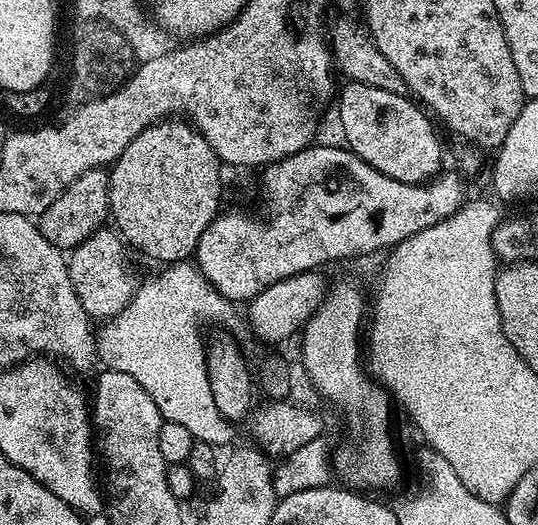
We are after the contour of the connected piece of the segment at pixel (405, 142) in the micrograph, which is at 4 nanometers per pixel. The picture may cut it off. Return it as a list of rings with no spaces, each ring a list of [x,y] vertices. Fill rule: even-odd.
[[[356,83],[346,86],[342,93],[340,90],[335,106],[349,152],[375,167],[375,171],[399,179],[399,183],[423,185],[442,172],[441,141],[433,130],[434,122],[420,104],[400,93],[379,91],[379,87]]]

